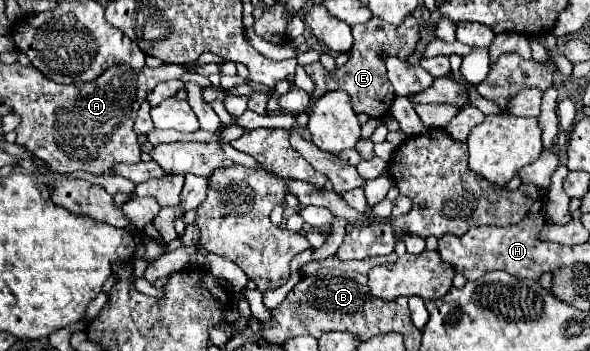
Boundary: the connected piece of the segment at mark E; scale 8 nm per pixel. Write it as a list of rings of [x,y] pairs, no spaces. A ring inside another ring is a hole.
[[[407,16],[401,24],[389,24],[381,18],[371,18],[369,22],[365,24],[355,24],[351,26],[353,34],[355,34],[355,46],[353,46],[353,52],[349,56],[349,62],[341,68],[333,68],[333,70],[327,70],[323,68],[319,62],[315,64],[307,64],[305,66],[305,72],[309,74],[309,78],[313,80],[315,84],[315,90],[309,94],[311,96],[311,102],[307,106],[307,114],[311,114],[315,102],[331,92],[331,90],[345,90],[349,96],[351,96],[351,106],[353,110],[359,114],[367,114],[371,118],[381,118],[383,114],[387,114],[387,110],[391,108],[391,102],[395,98],[395,92],[391,83],[385,78],[385,60],[383,56],[397,56],[397,58],[409,58],[413,56],[415,52],[415,46],[419,42],[419,26],[413,26],[413,16]]]

